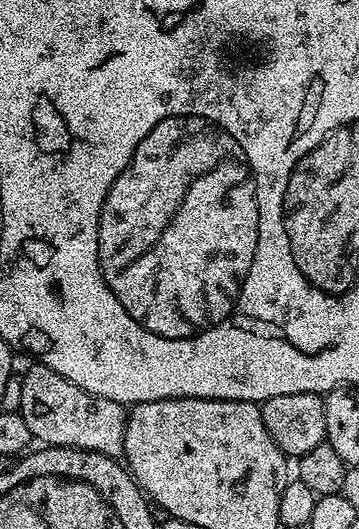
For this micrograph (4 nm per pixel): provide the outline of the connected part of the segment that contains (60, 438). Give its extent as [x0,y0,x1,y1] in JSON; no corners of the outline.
[18,363,128,458]

